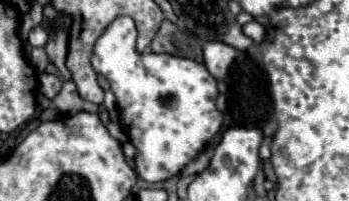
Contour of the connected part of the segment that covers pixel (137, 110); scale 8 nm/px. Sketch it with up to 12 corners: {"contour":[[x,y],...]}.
{"contour":[[113,19],[91,65],[117,97],[137,175],[181,175],[219,133],[205,65],[139,53]]}

